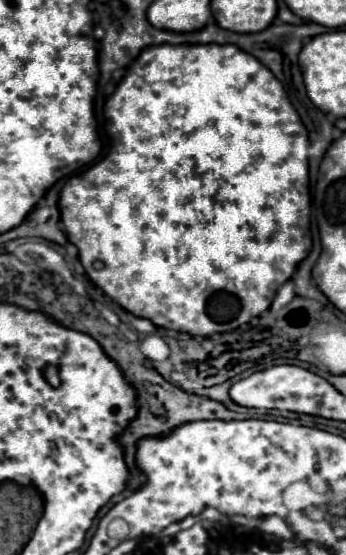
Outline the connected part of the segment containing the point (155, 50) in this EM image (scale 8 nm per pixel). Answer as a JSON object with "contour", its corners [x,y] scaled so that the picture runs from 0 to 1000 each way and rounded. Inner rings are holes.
{"contour":[[[454,81],[454,85],[425,85],[413,88],[413,95],[390,106],[390,114],[373,121],[367,135],[355,139],[355,146],[344,150],[338,164],[327,168],[309,178],[303,186],[303,211],[315,214],[321,222],[321,232],[315,232],[315,247],[321,247],[321,272],[303,286],[292,286],[286,294],[275,294],[257,308],[246,308],[240,315],[223,315],[223,319],[205,319],[182,344],[176,344],[176,359],[171,359],[171,377],[176,377],[176,398],[188,405],[188,416],[194,416],[194,427],[205,438],[223,434],[223,445],[228,445],[228,467],[251,488],[251,495],[263,499],[263,506],[275,514],[286,514],[327,542],[338,542],[355,557],[367,557],[373,564],[396,568],[396,571],[419,571],[419,575],[436,575],[454,589],[471,589],[471,593],[500,593],[500,596],[535,596],[546,604],[616,604],[616,600],[645,600],[645,596],[673,596],[685,589],[697,589],[702,582],[714,582],[725,571],[743,571],[754,568],[760,560],[777,557],[801,521],[847,495],[847,488],[858,485],[858,477],[887,463],[893,456],[893,434],[887,434],[887,420],[893,420],[893,297],[887,297],[887,261],[893,261],[890,240],[858,207],[858,200],[847,196],[847,189],[835,186],[829,178],[829,168],[818,160],[818,153],[795,142],[795,135],[766,121],[754,117],[731,99],[697,92],[691,85],[679,81]],[[442,236],[454,236],[454,265],[442,265]],[[442,272],[454,272],[454,315],[442,315]],[[275,470],[298,470],[303,481],[298,485],[275,485],[269,474]]]}

